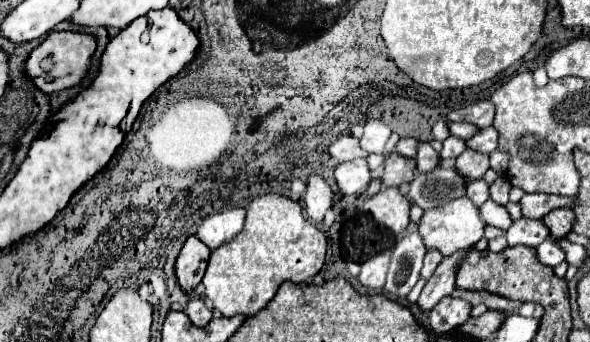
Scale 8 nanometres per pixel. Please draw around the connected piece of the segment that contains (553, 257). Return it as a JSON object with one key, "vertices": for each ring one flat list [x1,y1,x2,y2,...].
{"vertices":[[550,236,544,244,540,244,540,246,536,248,536,258,538,258,540,264,554,268,554,266,558,266,558,264,564,262,564,252,556,246,554,238]]}

